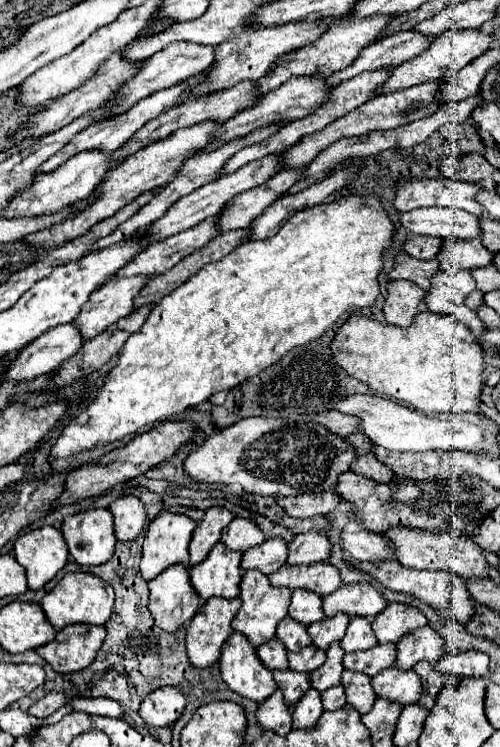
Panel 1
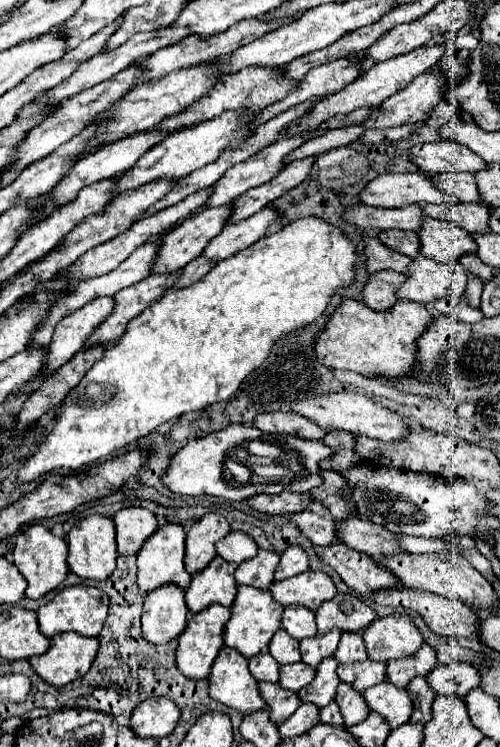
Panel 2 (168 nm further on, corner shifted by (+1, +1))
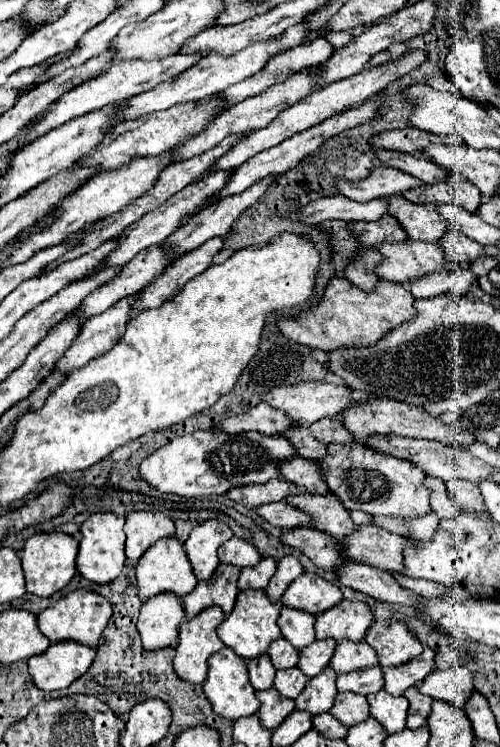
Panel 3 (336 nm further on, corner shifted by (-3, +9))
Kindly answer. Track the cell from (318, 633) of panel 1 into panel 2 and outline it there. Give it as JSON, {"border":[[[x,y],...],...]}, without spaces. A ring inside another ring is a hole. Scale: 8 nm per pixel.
{"border":[[[333,629],[331,633],[327,633],[327,637],[309,637],[307,641],[301,641],[299,647],[301,647],[301,657],[303,657],[303,663],[311,665],[311,667],[317,667],[323,659],[331,657],[337,649],[337,643],[339,643],[341,635],[337,633],[337,629]]]}

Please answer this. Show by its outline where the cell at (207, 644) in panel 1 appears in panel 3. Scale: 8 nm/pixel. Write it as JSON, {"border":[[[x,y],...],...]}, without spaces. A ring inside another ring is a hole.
{"border":[[[207,607],[199,615],[187,619],[179,629],[179,643],[173,657],[175,673],[189,683],[203,683],[207,677],[207,659],[223,649],[217,637],[217,625],[225,619],[219,607]]]}

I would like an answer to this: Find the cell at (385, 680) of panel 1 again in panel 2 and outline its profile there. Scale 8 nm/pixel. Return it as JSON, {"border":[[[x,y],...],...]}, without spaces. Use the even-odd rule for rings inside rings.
{"border":[[[383,681],[367,693],[363,693],[367,705],[371,711],[379,713],[391,729],[397,729],[399,725],[407,723],[411,719],[411,699],[407,697],[405,689],[395,689],[389,681]]]}

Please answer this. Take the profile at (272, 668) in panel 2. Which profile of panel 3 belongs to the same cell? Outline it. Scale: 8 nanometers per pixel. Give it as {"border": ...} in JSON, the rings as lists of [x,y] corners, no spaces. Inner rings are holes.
{"border":[[[267,655],[253,657],[251,661],[247,661],[247,667],[249,667],[251,685],[255,689],[269,689],[269,687],[273,687],[273,679],[275,679],[277,671],[273,669],[271,659]]]}

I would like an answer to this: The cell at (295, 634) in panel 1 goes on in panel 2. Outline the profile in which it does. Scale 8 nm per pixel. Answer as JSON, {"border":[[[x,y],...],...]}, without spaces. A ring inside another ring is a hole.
{"border":[[[279,629],[275,633],[275,637],[271,639],[269,653],[271,653],[271,657],[275,657],[275,661],[279,661],[279,665],[289,665],[289,663],[301,661],[299,641],[295,641],[293,637],[287,637],[287,633],[283,633],[283,629]]]}

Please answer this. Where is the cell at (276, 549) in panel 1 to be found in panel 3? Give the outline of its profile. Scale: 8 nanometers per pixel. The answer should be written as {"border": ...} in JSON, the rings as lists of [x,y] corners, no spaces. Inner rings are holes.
{"border":[[[263,557],[259,565],[251,569],[241,569],[237,585],[239,589],[265,589],[275,569],[277,569],[277,561],[273,557]]]}

